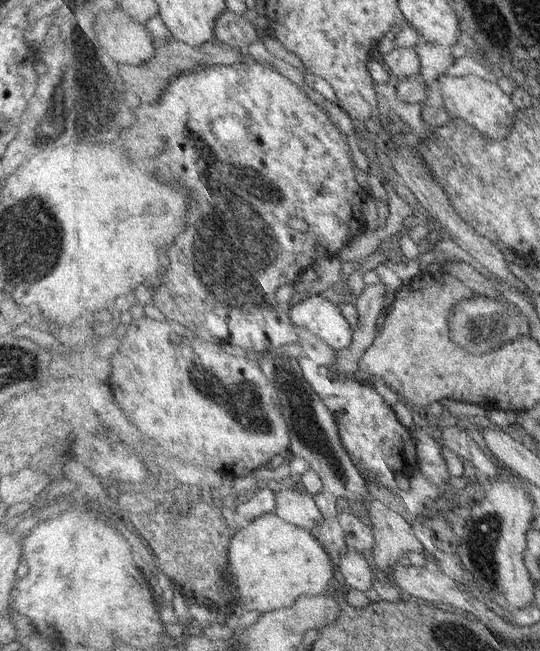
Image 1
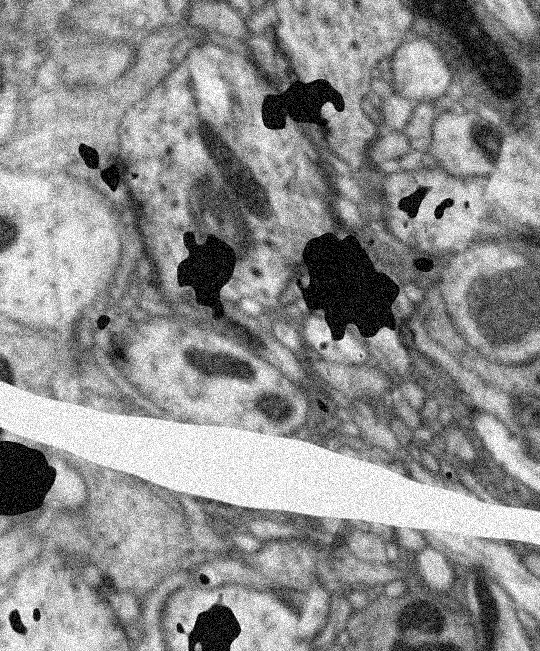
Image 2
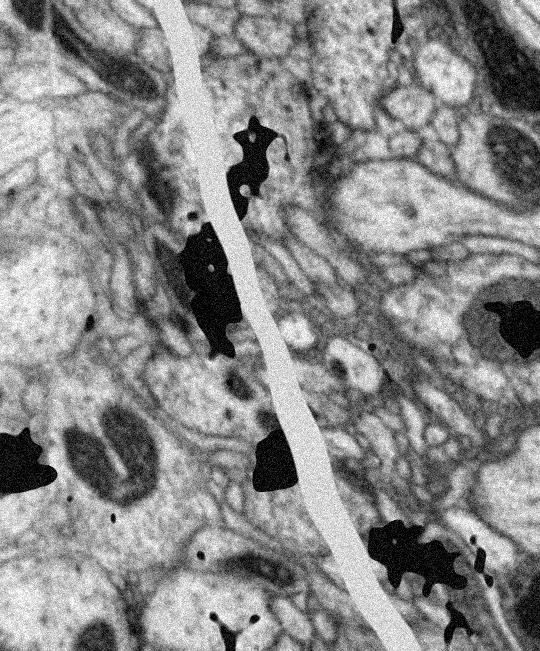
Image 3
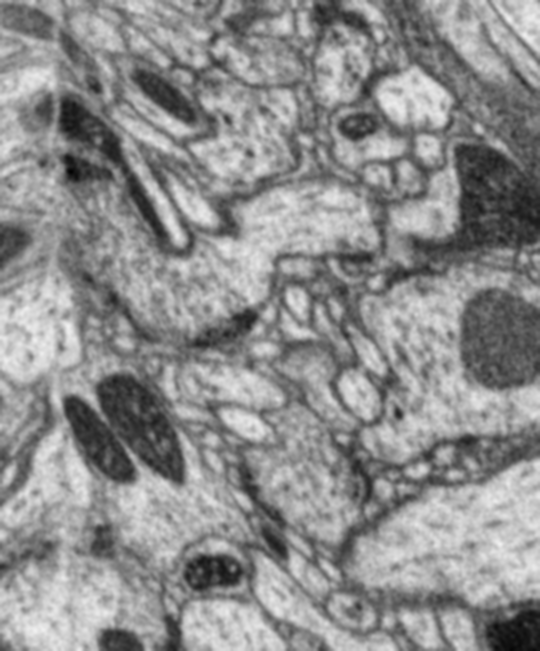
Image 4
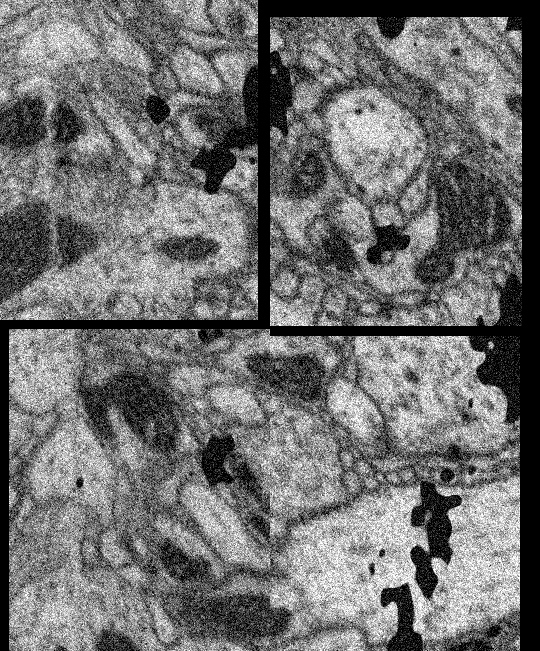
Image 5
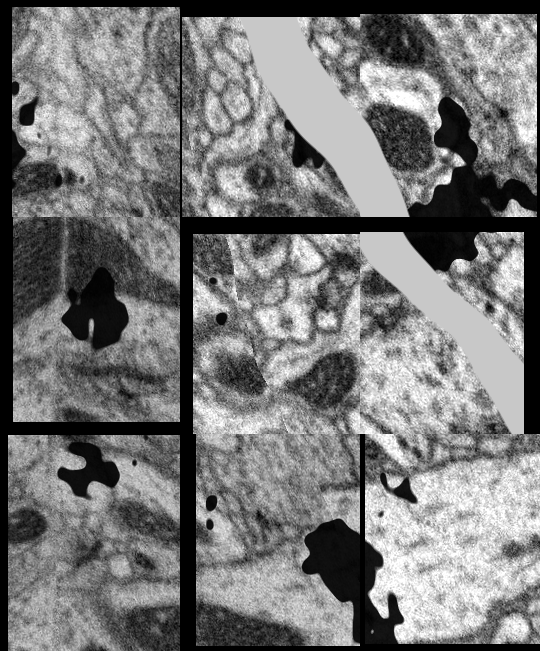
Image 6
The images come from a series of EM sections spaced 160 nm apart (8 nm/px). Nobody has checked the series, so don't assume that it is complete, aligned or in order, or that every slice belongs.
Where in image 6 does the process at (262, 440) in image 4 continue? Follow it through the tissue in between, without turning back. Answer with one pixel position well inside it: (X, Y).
(217, 435)

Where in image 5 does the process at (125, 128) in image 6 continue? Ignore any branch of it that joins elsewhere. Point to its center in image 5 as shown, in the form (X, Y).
(122, 48)

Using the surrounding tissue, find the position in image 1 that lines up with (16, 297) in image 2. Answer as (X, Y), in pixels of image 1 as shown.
(42, 320)

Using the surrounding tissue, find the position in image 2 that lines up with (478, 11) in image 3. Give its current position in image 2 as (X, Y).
(447, 24)

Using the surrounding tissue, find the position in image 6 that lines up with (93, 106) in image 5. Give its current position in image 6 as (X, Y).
(104, 153)

